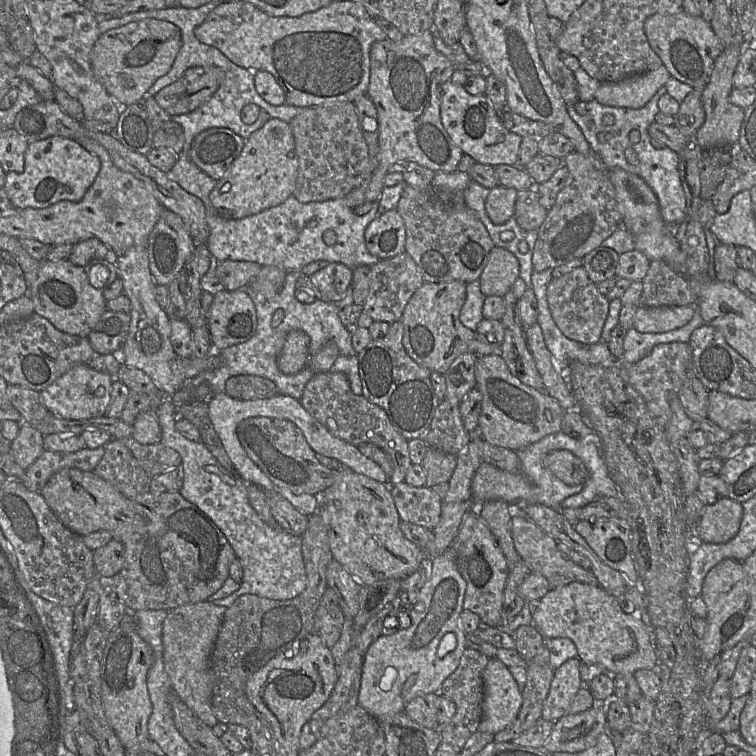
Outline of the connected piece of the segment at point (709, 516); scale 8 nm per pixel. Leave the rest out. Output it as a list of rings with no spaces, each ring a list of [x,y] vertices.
[[[729,497],[704,505],[694,538],[701,543],[727,543],[737,535],[742,517],[742,503]]]

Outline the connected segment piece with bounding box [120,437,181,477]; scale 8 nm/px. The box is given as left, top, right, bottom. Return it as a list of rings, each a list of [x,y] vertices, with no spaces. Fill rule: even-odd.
[[[132,437],[120,440],[139,461],[149,476],[155,477],[171,469],[179,469],[181,456],[163,443],[141,444]]]

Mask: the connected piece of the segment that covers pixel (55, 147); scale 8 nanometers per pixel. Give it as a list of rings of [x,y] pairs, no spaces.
[[[52,136],[29,143],[24,171],[6,173],[5,192],[16,209],[46,208],[62,200],[79,202],[93,184],[100,168],[99,157],[87,151],[78,141]]]

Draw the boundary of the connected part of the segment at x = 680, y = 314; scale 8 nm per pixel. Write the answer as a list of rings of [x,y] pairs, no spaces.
[[[638,306],[633,328],[640,333],[665,333],[686,325],[694,312],[694,306],[650,308]]]

